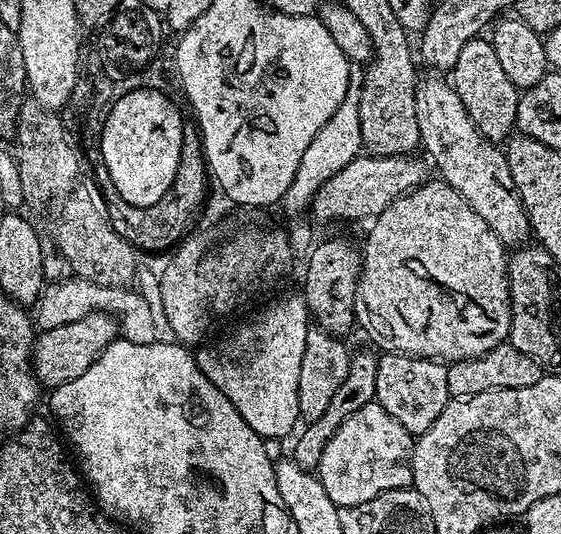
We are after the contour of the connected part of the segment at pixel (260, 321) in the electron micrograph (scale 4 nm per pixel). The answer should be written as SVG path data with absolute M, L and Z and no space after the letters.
M304 295L285 296L282 300L275 301L270 308L263 309L254 320L239 325L230 336L196 349L195 359L199 370L203 370L205 377L225 395L227 402L231 402L231 406L239 410L243 422L247 422L247 426L251 426L251 430L255 430L255 434L259 434L266 441L277 440L289 431L292 433L301 420L299 362L303 362L303 346L307 346L310 327L311 317Z

